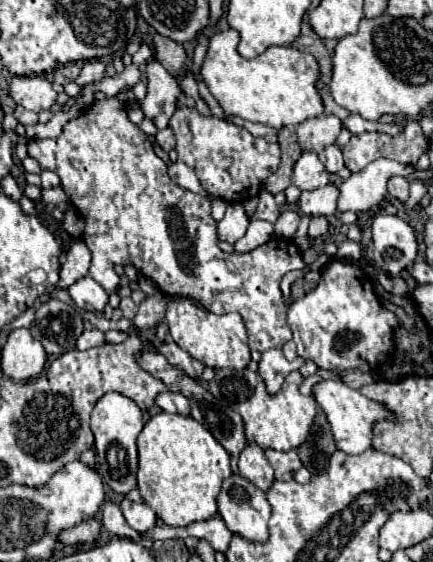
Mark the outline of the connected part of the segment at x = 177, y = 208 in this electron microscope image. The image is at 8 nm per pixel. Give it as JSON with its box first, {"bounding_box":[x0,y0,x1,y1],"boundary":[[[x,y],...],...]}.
{"bounding_box":[27,96,305,352],"boundary":[[[115,96],[95,100],[85,114],[69,120],[63,126],[59,138],[29,140],[27,146],[29,156],[35,158],[43,170],[51,170],[61,178],[65,194],[83,216],[87,226],[83,232],[83,242],[93,254],[89,276],[95,278],[107,294],[113,294],[120,284],[115,264],[125,266],[131,262],[145,278],[153,280],[163,294],[193,298],[213,314],[239,312],[247,328],[251,350],[265,352],[269,348],[281,348],[287,340],[291,340],[291,328],[287,324],[287,310],[283,306],[279,282],[289,270],[305,268],[299,248],[291,240],[273,238],[245,254],[223,252],[217,244],[217,223],[211,218],[210,200],[181,188],[169,178],[167,164],[153,152],[149,136],[129,120],[125,106]]]}

